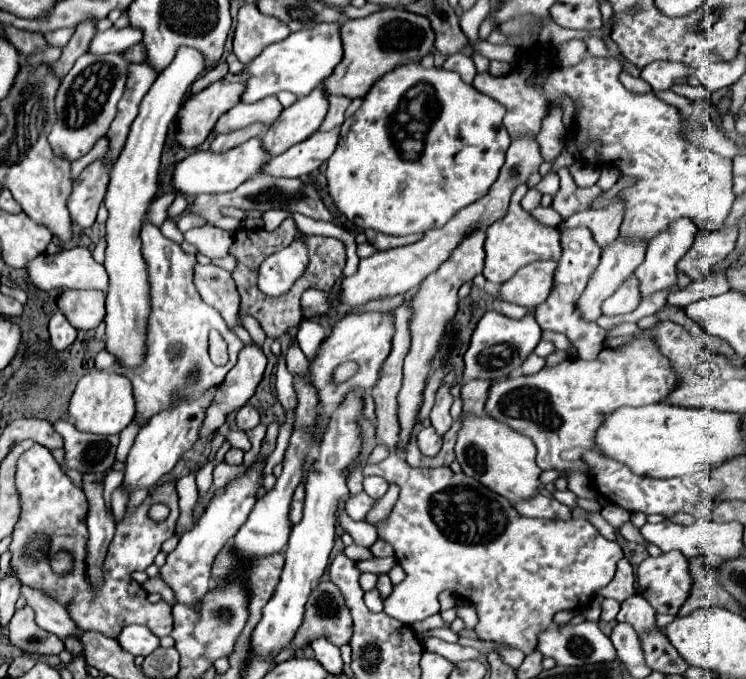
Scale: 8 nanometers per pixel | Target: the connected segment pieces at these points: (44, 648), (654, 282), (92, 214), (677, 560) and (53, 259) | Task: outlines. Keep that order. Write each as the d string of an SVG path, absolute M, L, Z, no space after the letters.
M23 606L13 614L9 622L9 640L29 654L59 654L65 650L65 644L57 636L51 636L51 632L35 624L31 606Z
M679 218L675 220L669 228L665 228L663 232L659 232L655 238L651 238L649 246L647 246L647 256L643 260L643 264L635 270L635 276L639 278L641 282L641 294L643 296L649 296L653 292L659 292L659 290L669 290L673 292L673 284L675 284L675 278L677 278L677 262L687 254L687 250L691 248L693 240L695 240L695 234L699 232L699 228L693 224L693 220L689 218Z
M101 158L89 164L73 182L73 192L67 200L67 208L77 226L81 228L93 226L99 204L103 202L107 184L109 184L109 172L107 168L103 168Z
M665 552L657 558L647 556L637 568L637 592L649 600L649 604L659 614L677 614L685 604L693 588L693 578L689 574L689 562L683 552Z
M71 248L71 250L63 250L59 254L43 254L37 256L29 266L29 276L31 282L41 288L41 290L65 290L65 288L91 288L91 290L101 290L107 292L107 272L103 268L103 264L97 264L91 256L91 252L87 248Z

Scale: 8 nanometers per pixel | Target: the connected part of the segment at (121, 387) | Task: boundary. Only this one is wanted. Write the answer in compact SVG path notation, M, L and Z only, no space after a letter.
M93 368L77 384L69 402L69 416L75 420L75 426L81 432L119 434L125 426L131 424L135 416L135 398L131 392L131 382L125 376L117 376L111 370Z

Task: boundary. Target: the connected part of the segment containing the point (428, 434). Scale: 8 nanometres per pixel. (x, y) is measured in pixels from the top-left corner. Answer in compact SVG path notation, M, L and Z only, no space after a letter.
M431 426L423 428L423 430L417 434L417 442L419 442L421 454L425 454L425 456L437 456L439 450L441 450L441 444L443 444L441 436L437 436Z

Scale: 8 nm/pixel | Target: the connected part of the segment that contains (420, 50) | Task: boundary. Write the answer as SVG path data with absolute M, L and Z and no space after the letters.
M383 8L381 12L369 14L365 18L347 20L341 24L341 42L343 42L343 58L335 66L333 74L323 80L323 92L327 96L347 96L347 98L363 98L371 84L379 80L385 72L399 64L419 62L433 48L433 32L427 24L427 18L415 16L401 8Z

